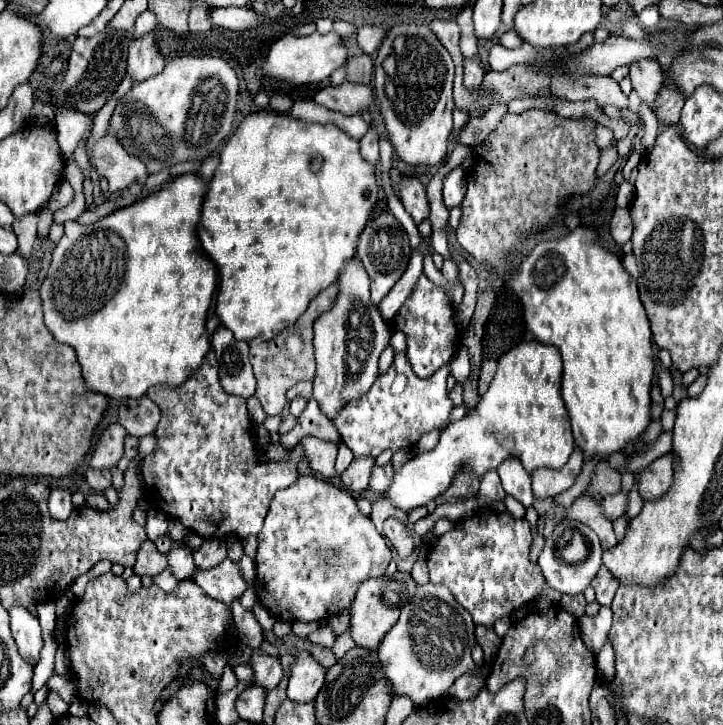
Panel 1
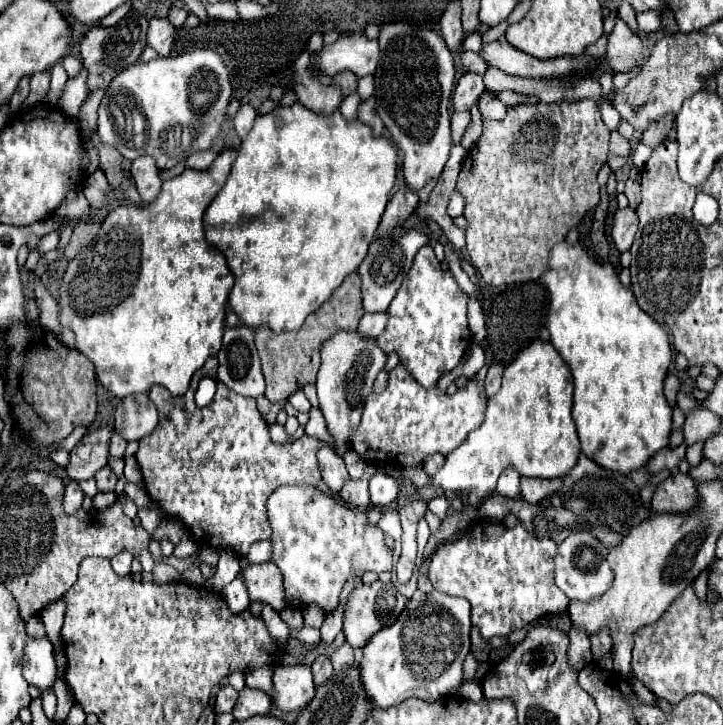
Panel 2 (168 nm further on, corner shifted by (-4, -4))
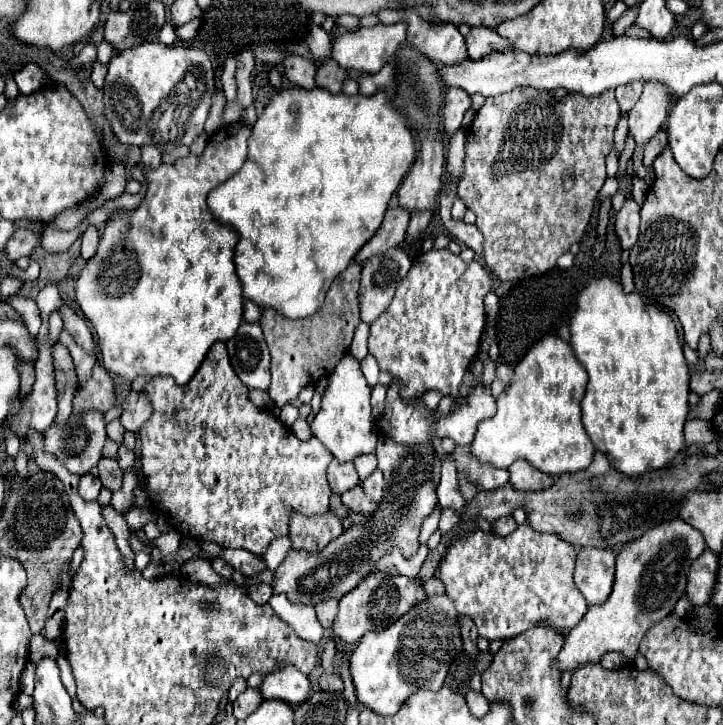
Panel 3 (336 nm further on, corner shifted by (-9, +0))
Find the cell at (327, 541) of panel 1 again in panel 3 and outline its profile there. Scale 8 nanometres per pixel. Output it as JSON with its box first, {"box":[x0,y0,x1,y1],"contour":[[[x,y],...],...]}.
{"box":[290,511,344,551],"contour":[[[328,511],[328,515],[314,517],[292,513],[290,517],[290,539],[294,549],[320,551],[342,531],[344,531],[342,521],[332,511]]]}

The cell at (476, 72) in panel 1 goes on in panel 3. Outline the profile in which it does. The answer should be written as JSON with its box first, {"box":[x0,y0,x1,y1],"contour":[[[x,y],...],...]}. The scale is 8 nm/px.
{"box":[444,87,470,139],"contour":[[[448,87],[444,93],[444,135],[450,139],[460,129],[462,117],[470,107],[470,95],[460,87]]]}

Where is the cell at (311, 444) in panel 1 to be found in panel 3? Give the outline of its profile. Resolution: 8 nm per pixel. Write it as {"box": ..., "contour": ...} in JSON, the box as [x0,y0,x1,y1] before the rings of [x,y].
{"box":[326,459,360,495],"contour":[[[336,459],[328,465],[328,471],[326,471],[326,477],[328,477],[328,483],[330,483],[330,489],[332,493],[336,495],[342,495],[344,491],[356,487],[360,483],[358,479],[358,473],[354,469],[354,463],[348,461],[348,463],[338,463]]]}

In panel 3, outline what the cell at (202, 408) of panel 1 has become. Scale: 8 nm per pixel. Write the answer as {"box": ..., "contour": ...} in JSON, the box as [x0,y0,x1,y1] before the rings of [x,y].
{"box":[140,341,332,555],"contour":[[[218,341],[216,345],[212,345],[212,349],[208,351],[208,357],[204,359],[204,363],[200,365],[200,369],[194,373],[194,377],[186,383],[186,385],[176,385],[176,381],[172,381],[172,377],[152,377],[146,387],[144,393],[148,395],[150,403],[152,403],[152,415],[150,419],[140,427],[140,441],[142,441],[142,473],[144,473],[144,491],[148,493],[150,501],[154,503],[156,509],[160,509],[162,513],[166,513],[176,531],[180,531],[182,535],[188,535],[196,541],[214,541],[224,549],[246,549],[252,551],[254,555],[264,555],[264,551],[268,549],[268,545],[278,539],[288,535],[288,525],[290,525],[290,513],[302,513],[302,515],[324,515],[328,513],[328,499],[332,495],[330,485],[326,481],[326,467],[332,461],[332,453],[316,439],[310,437],[308,441],[300,441],[278,417],[274,417],[270,411],[266,409],[258,409],[256,405],[252,405],[252,401],[248,399],[248,387],[242,385],[242,381],[236,377],[228,353],[226,353],[226,345],[222,341]]]}

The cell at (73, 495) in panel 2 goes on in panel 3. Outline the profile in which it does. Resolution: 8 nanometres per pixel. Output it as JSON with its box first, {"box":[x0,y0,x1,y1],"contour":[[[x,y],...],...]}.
{"box":[78,473,102,501],"contour":[[[86,473],[86,475],[80,477],[78,493],[80,493],[86,501],[94,501],[94,499],[98,499],[100,489],[102,489],[102,483],[100,483],[98,477],[94,477],[94,475],[90,475],[90,473]]]}

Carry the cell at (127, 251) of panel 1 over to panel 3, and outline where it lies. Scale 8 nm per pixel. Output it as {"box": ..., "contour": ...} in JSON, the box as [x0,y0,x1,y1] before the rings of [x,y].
{"box":[76,123,252,385],"contour":[[[246,123],[224,125],[210,137],[210,141],[208,141],[208,145],[206,145],[206,149],[204,149],[204,153],[200,157],[190,153],[190,155],[186,155],[182,159],[176,159],[172,165],[162,163],[158,169],[146,169],[146,175],[148,175],[150,183],[148,183],[148,191],[144,195],[144,201],[132,211],[120,211],[120,213],[112,215],[112,219],[106,223],[106,229],[104,229],[104,235],[100,239],[98,251],[86,263],[86,267],[80,273],[80,279],[76,283],[76,299],[78,299],[78,305],[82,307],[86,319],[96,329],[98,347],[100,347],[100,353],[102,353],[102,363],[110,373],[116,373],[116,375],[126,377],[130,381],[134,381],[138,375],[146,375],[146,377],[170,375],[170,377],[174,377],[174,381],[178,385],[186,385],[190,381],[190,377],[196,373],[196,369],[200,367],[200,363],[204,361],[210,347],[216,341],[228,341],[230,337],[234,337],[234,333],[236,333],[236,329],[238,329],[238,325],[242,321],[242,311],[244,311],[242,285],[240,285],[240,279],[238,279],[238,273],[236,273],[236,267],[234,267],[234,247],[238,243],[238,233],[230,225],[222,225],[212,215],[212,211],[208,209],[206,197],[214,187],[224,183],[226,179],[230,179],[242,167],[242,161],[246,159],[246,153],[248,153],[246,141],[250,137],[250,131],[252,131],[252,127],[246,125]]]}

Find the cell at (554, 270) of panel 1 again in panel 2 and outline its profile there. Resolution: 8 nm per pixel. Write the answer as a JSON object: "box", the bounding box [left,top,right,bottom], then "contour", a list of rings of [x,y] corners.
{"box":[541,241,671,473],"contour":[[[561,241],[549,251],[549,269],[541,283],[549,291],[547,331],[553,347],[569,365],[575,393],[573,419],[581,441],[581,451],[603,469],[631,473],[643,467],[653,453],[667,447],[671,433],[671,407],[663,395],[663,379],[671,363],[669,335],[639,305],[629,287],[623,287],[611,263],[597,263],[581,243]]]}

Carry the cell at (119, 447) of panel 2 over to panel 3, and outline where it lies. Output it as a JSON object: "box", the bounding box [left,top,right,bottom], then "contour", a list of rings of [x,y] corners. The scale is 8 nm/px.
{"box":[106,419,124,443],"contour":[[[114,419],[112,423],[108,423],[108,425],[106,425],[106,433],[108,433],[108,437],[110,437],[112,441],[116,441],[116,443],[122,443],[124,427],[122,427],[120,419]]]}

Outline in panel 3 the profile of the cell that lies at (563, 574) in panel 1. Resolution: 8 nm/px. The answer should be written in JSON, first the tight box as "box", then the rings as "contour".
{"box":[574,547,614,605],"contour":[[[582,547],[578,551],[574,581],[588,605],[602,605],[612,593],[614,551],[606,547]]]}

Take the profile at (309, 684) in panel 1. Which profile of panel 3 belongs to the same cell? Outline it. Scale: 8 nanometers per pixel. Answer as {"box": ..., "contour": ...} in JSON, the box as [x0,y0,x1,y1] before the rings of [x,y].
{"box":[258,669,310,705],"contour":[[[278,669],[264,677],[258,691],[262,699],[280,699],[290,705],[298,705],[308,697],[310,681],[296,669]]]}

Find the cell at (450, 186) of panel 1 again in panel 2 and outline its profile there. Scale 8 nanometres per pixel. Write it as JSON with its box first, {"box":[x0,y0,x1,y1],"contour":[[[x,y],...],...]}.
{"box":[447,189,465,217],"contour":[[[455,189],[449,197],[449,209],[447,211],[451,217],[459,217],[459,215],[463,215],[463,207],[465,207],[465,197]]]}

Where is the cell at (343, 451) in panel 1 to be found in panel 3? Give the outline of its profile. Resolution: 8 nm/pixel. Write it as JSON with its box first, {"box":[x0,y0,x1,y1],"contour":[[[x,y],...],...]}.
{"box":[354,453,376,479],"contour":[[[364,453],[364,455],[354,459],[354,465],[356,465],[356,471],[358,471],[360,479],[364,479],[376,469],[376,455],[374,453]]]}

